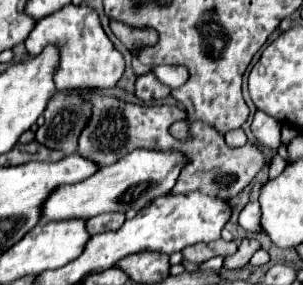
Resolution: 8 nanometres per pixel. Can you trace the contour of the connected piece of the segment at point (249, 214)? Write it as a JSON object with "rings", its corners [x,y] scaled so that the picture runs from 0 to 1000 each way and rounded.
{"rings":[[[822,709],[795,751],[789,751],[789,786],[795,800],[822,807],[822,814],[861,814],[861,737],[855,737],[855,716],[848,709]]]}

